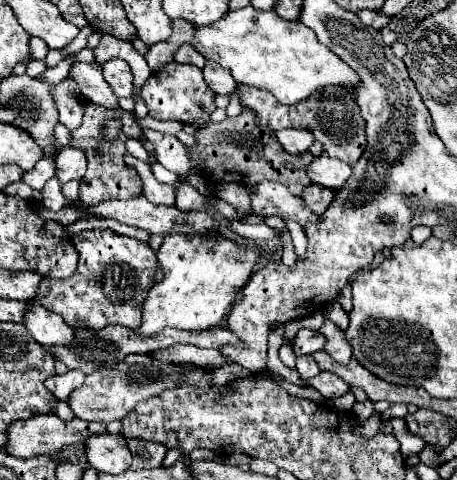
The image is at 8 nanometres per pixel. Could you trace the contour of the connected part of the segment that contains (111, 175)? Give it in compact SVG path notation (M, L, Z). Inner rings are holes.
M86 104L84 122L82 122L80 128L76 128L76 130L72 132L72 146L84 150L84 152L86 152L86 158L88 158L88 170L86 170L84 178L80 180L80 200L82 200L84 204L92 206L92 204L98 204L98 202L108 200L108 198L126 200L126 198L136 198L136 196L142 194L142 180L140 180L138 172L136 172L132 166L126 166L126 162L124 162L126 138L128 138L128 136L138 138L140 132L142 132L142 128L134 122L132 112L108 110L108 108L104 108L104 106ZM108 118L116 118L116 120L120 120L120 122L124 124L124 126L122 126L122 132L118 134L116 140L100 138L104 120L108 120Z

